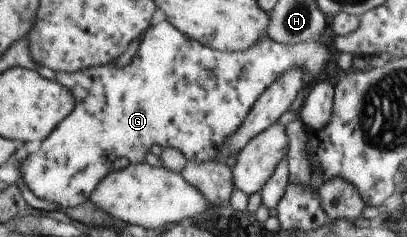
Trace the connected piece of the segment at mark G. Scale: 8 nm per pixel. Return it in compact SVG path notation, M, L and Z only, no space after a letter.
M166 20L155 24L155 26L149 26L144 32L144 36L140 41L140 47L135 52L132 57L132 61L123 67L115 67L113 60L107 62L107 64L101 64L101 66L93 66L93 68L87 68L87 70L77 70L77 72L55 72L55 81L61 86L65 86L69 90L73 100L75 100L73 111L67 114L53 130L51 133L41 142L39 146L39 151L34 154L28 154L26 158L20 160L21 162L21 176L23 183L27 188L27 196L30 201L45 200L45 202L51 202L55 204L57 208L71 208L77 204L81 204L85 200L88 200L93 192L93 188L99 184L99 180L103 180L107 174L111 171L113 162L117 161L117 158L126 158L129 164L139 164L143 162L145 153L149 152L150 147L153 144L160 146L162 148L175 148L179 150L179 153L185 156L186 160L197 160L197 162L202 161L215 161L217 150L223 146L223 140L233 134L237 130L237 126L241 124L241 120L247 116L249 108L253 106L253 102L261 96L265 91L265 88L269 87L271 82L274 82L287 70L291 70L293 66L301 66L305 72L310 73L312 76L317 76L331 60L331 52L329 48L317 38L307 41L306 43L298 43L293 45L278 44L268 38L266 35L261 36L261 40L257 40L257 44L249 46L247 50L243 52L228 52L219 51L216 49L208 48L208 46L201 45L199 42L188 38L187 36L181 36L179 30L175 30L171 24L168 24Z

